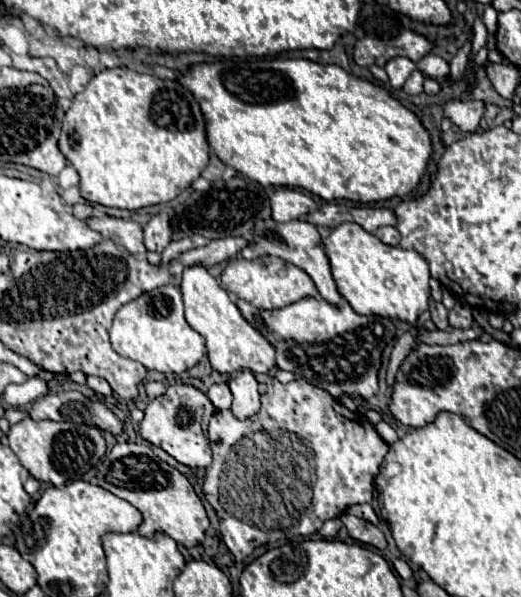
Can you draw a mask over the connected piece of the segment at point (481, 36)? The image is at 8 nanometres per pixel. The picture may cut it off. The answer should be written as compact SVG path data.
M477 17L475 19L475 39L473 39L473 47L469 51L469 57L473 57L485 45L485 41L487 41L487 29L485 29L483 21Z

